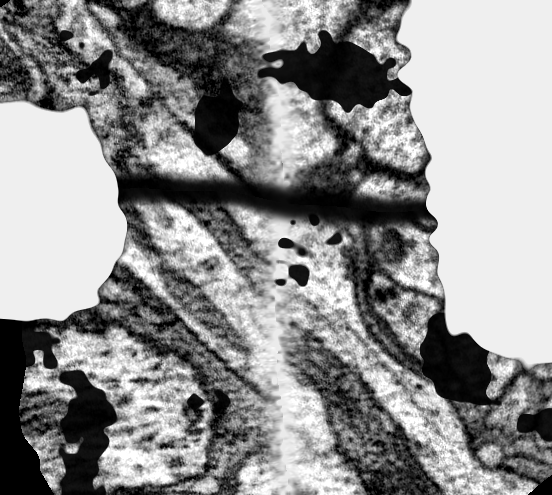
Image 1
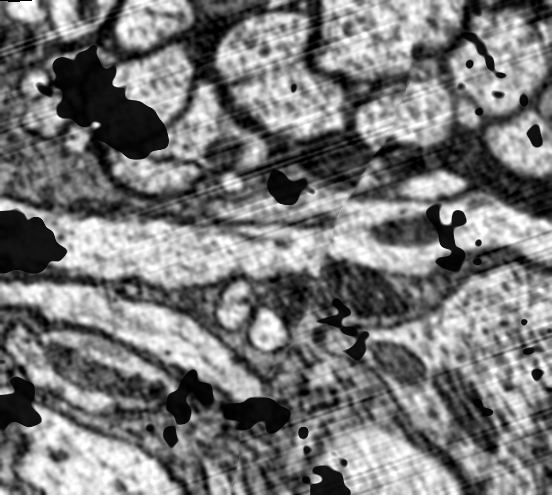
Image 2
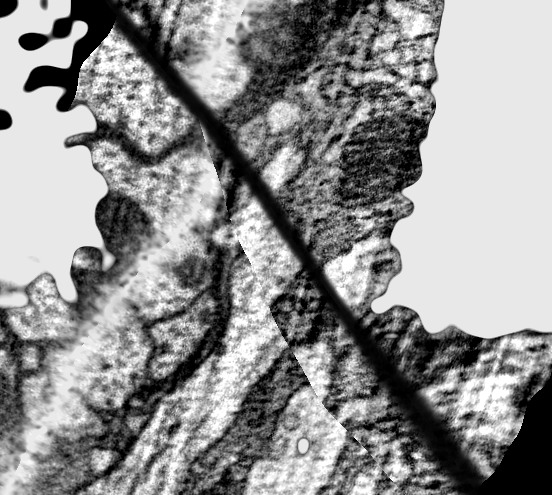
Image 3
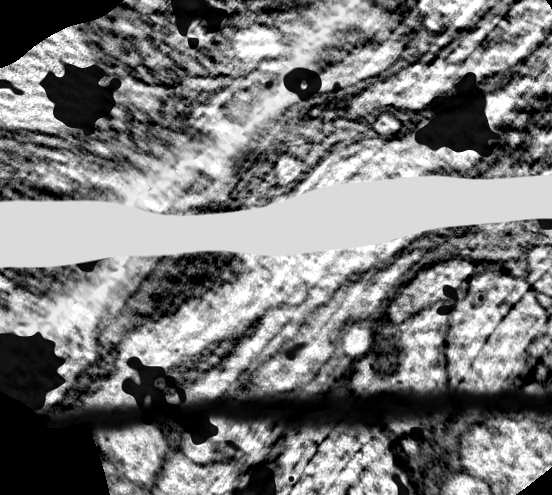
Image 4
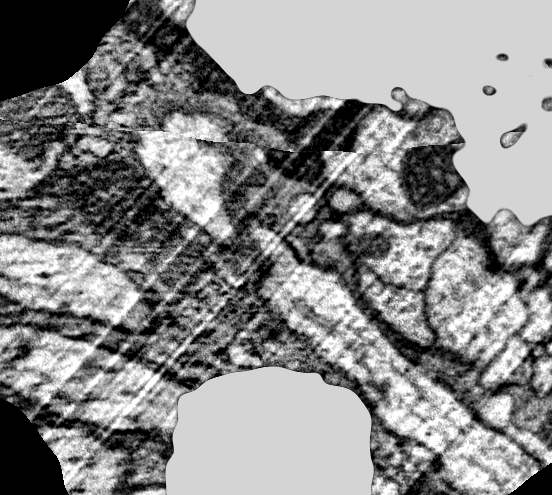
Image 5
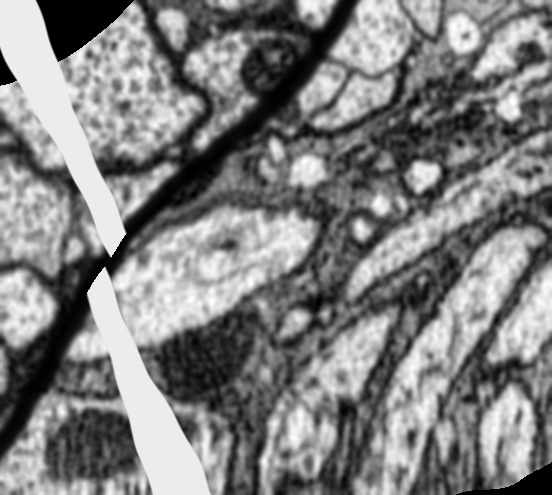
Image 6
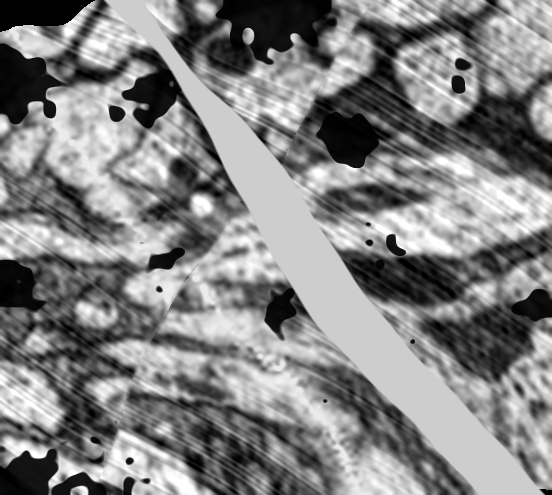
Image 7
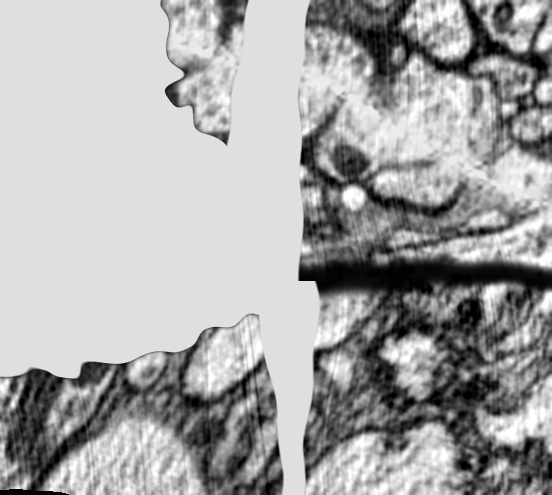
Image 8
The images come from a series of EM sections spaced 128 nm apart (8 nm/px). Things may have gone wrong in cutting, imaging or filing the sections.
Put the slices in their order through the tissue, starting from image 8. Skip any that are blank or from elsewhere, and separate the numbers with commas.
8, 2, 4, 7, 6, 5, 3, 1

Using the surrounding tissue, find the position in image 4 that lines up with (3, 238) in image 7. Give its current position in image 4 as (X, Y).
(516, 139)

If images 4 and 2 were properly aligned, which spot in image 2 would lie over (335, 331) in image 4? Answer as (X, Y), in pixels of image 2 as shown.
(246, 206)

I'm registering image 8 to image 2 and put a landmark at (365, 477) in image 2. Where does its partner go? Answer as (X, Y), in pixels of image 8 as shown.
(143, 468)

